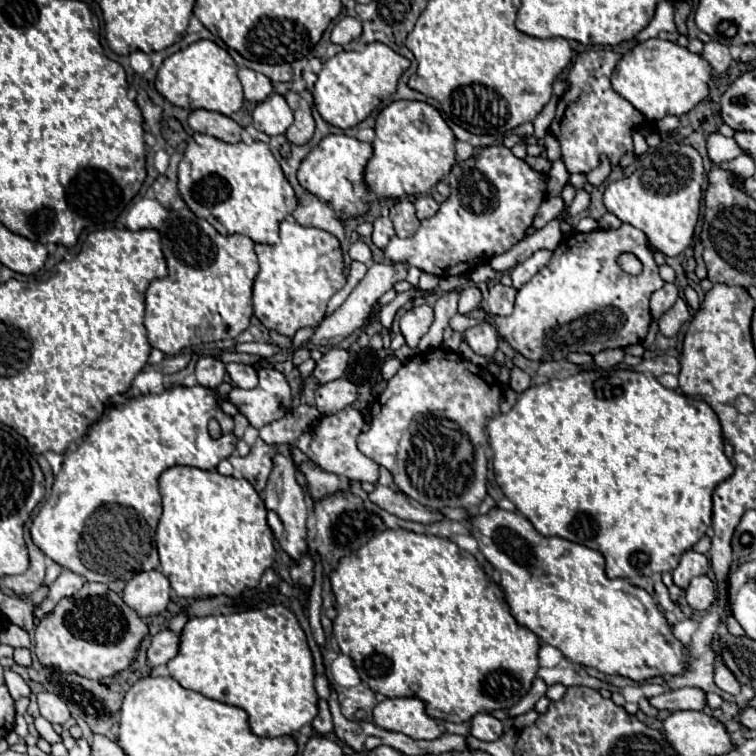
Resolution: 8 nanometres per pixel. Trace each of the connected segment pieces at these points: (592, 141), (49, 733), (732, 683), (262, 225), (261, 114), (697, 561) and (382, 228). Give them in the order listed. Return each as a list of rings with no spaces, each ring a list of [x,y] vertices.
[[[589,49],[577,55],[575,63],[569,69],[567,75],[567,91],[563,93],[563,97],[557,103],[557,111],[555,111],[555,119],[549,127],[549,133],[559,141],[561,145],[561,159],[567,167],[569,173],[589,173],[595,167],[601,165],[601,157],[605,155],[609,159],[611,165],[617,165],[619,159],[625,153],[633,151],[633,137],[631,133],[637,131],[639,127],[651,127],[653,125],[647,121],[647,117],[637,111],[629,101],[625,101],[623,97],[619,97],[613,87],[611,87],[611,73],[615,69],[615,65],[619,63],[623,55],[615,53],[613,49]]]
[[[39,715],[39,717],[37,717],[37,723],[35,723],[35,729],[39,731],[39,735],[41,735],[43,739],[47,739],[49,743],[59,741],[59,735],[57,735],[57,733],[51,729],[51,725],[49,725],[47,721],[41,721],[41,719],[43,719],[43,717]]]
[[[715,653],[715,685],[731,695],[739,693],[739,687],[741,687],[735,675],[729,671],[729,667],[723,663],[723,657],[719,653]]]
[[[195,133],[193,141],[189,141],[187,151],[179,163],[179,193],[187,207],[201,219],[209,221],[221,235],[247,235],[255,243],[277,245],[279,243],[279,223],[291,215],[297,207],[297,197],[293,187],[283,175],[281,165],[273,157],[269,145],[261,141],[253,141],[251,145],[245,143],[225,143],[211,135]]]
[[[271,93],[263,103],[257,103],[253,111],[253,125],[257,131],[267,135],[281,135],[293,123],[293,113],[285,101],[285,97]]]
[[[685,551],[681,555],[681,561],[677,569],[673,571],[673,583],[681,589],[687,589],[689,581],[697,575],[707,575],[709,573],[709,559],[701,553],[695,551]]]
[[[383,215],[383,217],[377,217],[377,219],[375,219],[373,227],[375,227],[375,229],[373,229],[373,243],[375,243],[377,247],[385,249],[387,243],[389,243],[389,239],[395,235],[393,221]]]

